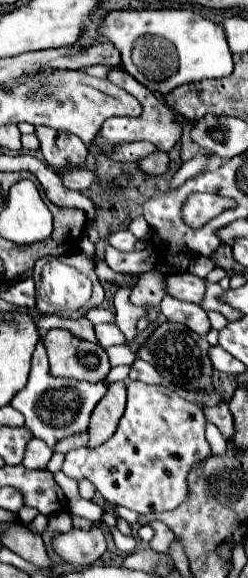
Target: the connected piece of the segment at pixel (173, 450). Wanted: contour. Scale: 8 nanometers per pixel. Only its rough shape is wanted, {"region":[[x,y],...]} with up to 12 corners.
{"region":[[128,382],[110,440],[62,472],[140,514],[188,500],[210,456],[202,410]]}

